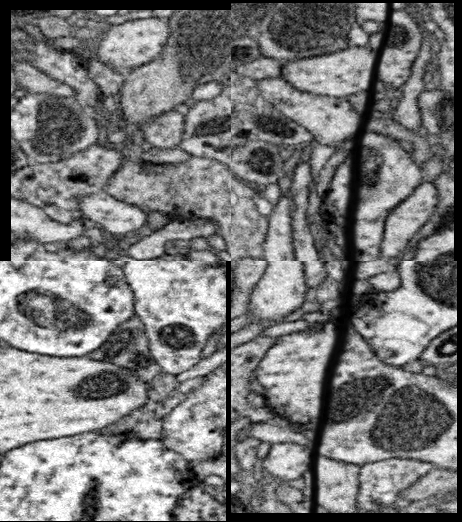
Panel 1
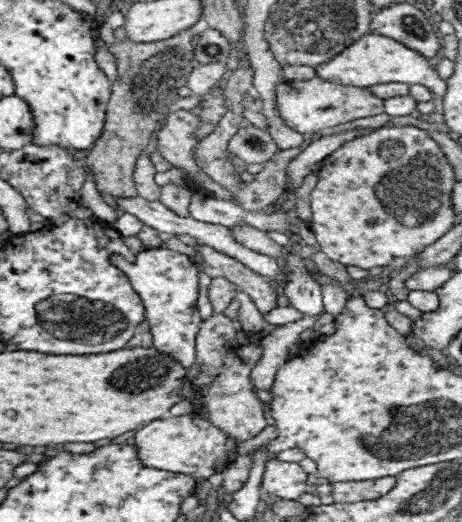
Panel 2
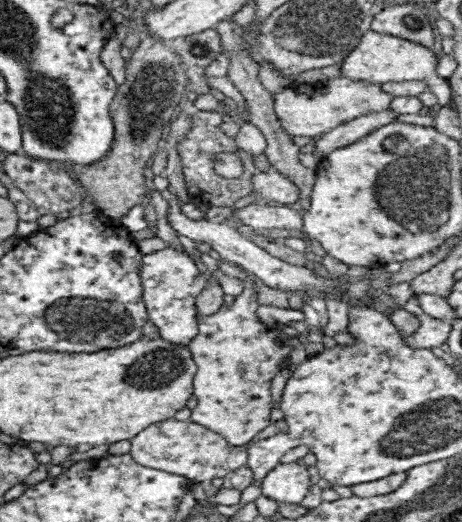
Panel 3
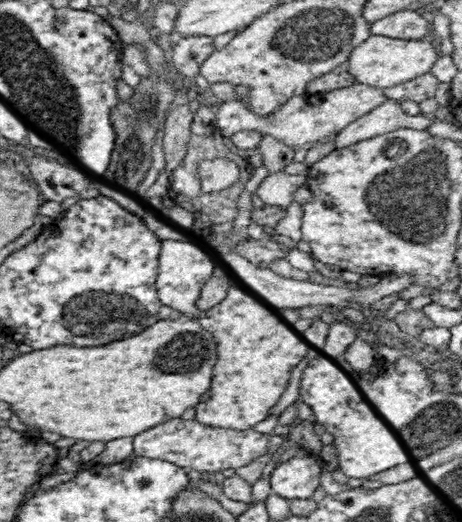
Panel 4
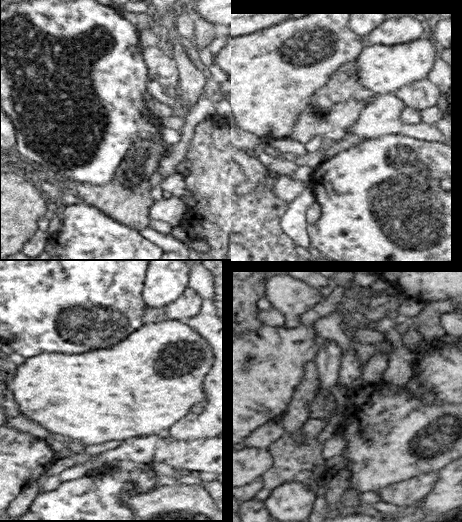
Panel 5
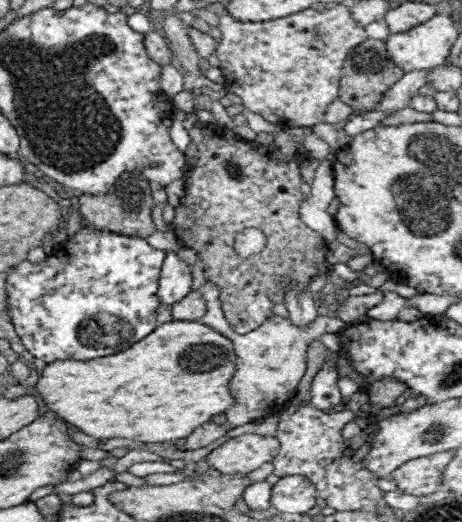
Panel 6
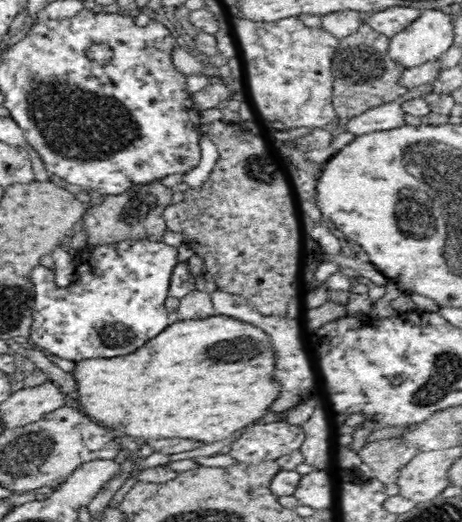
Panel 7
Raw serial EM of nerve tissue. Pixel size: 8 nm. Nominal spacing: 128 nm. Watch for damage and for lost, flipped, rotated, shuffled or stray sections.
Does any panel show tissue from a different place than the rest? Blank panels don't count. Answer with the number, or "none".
none

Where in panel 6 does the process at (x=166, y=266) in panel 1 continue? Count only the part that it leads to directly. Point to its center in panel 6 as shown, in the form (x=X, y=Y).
(x=175, y=283)

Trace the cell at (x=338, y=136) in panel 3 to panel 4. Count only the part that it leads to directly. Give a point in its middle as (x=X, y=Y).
(x=389, y=116)

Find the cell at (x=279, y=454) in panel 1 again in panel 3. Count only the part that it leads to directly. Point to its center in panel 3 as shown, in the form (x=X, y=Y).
(x=289, y=483)

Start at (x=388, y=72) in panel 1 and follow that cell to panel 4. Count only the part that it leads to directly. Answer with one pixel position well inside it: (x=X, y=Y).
(x=407, y=24)

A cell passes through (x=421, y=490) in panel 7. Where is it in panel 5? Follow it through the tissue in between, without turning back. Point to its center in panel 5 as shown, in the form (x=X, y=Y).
(x=410, y=493)

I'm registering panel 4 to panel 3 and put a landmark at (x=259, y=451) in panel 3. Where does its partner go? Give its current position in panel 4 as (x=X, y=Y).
(x=267, y=442)

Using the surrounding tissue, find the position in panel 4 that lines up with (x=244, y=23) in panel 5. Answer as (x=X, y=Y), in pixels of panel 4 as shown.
(x=251, y=16)

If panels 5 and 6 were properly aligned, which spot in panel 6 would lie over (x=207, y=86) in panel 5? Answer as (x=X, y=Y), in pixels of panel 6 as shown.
(x=206, y=89)

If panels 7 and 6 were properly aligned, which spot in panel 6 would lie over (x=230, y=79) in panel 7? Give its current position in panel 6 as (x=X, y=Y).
(x=214, y=84)

